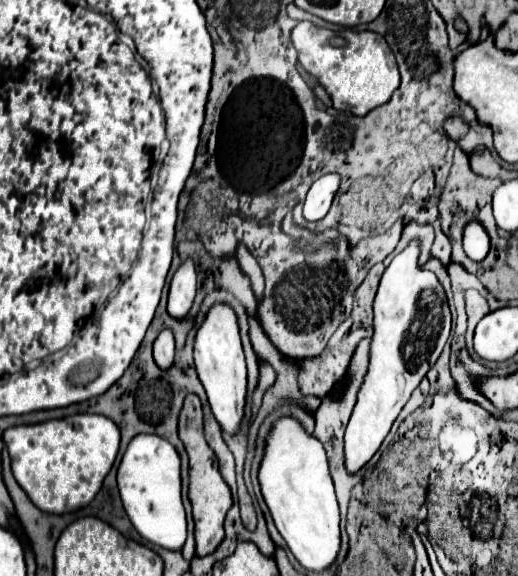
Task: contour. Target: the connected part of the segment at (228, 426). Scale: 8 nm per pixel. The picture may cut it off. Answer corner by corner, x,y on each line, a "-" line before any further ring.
212,304
194,338
194,366
206,390
210,408
224,430
234,434
244,416
246,398
246,362
238,334
236,314
228,304

